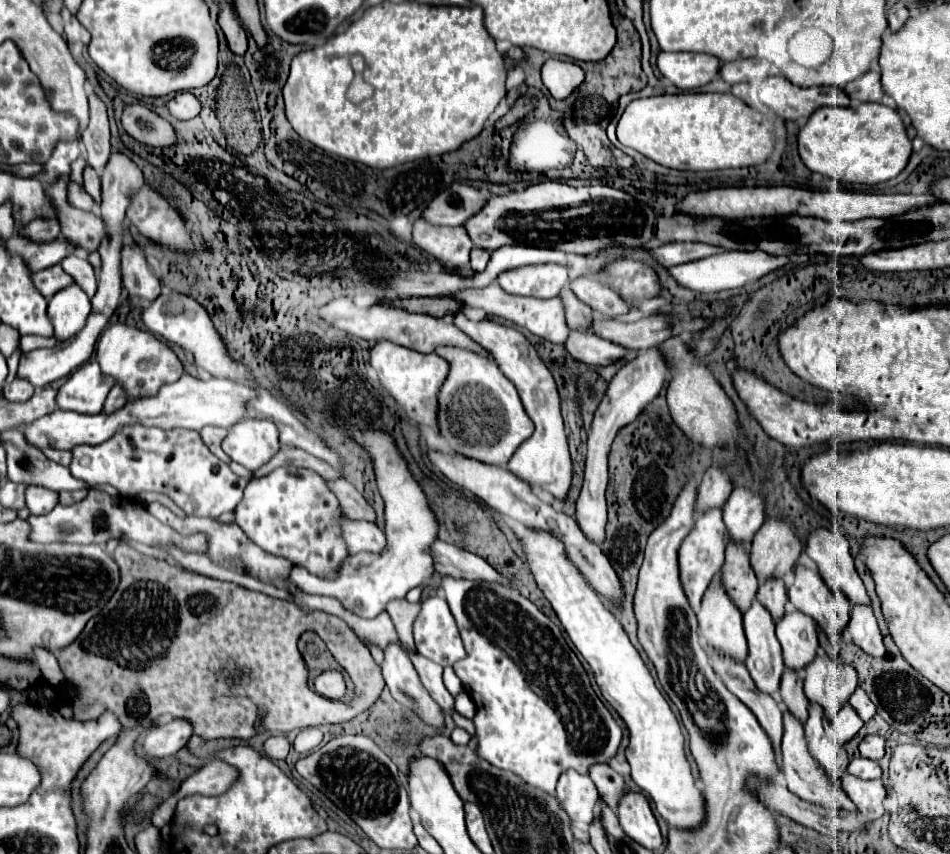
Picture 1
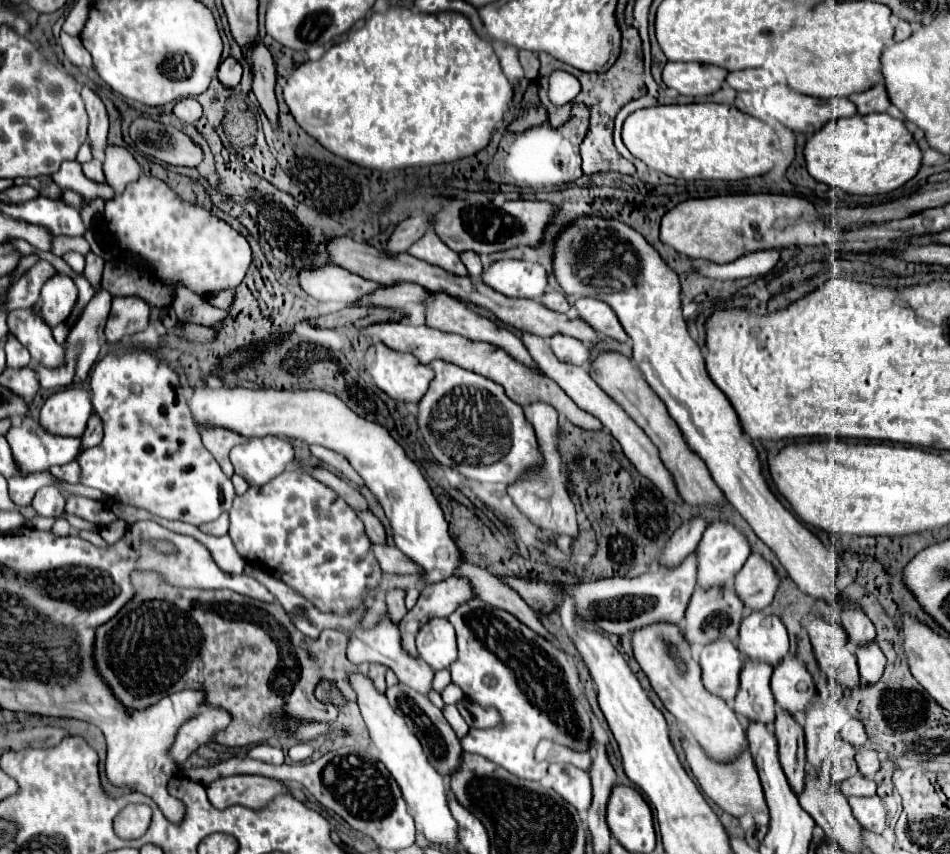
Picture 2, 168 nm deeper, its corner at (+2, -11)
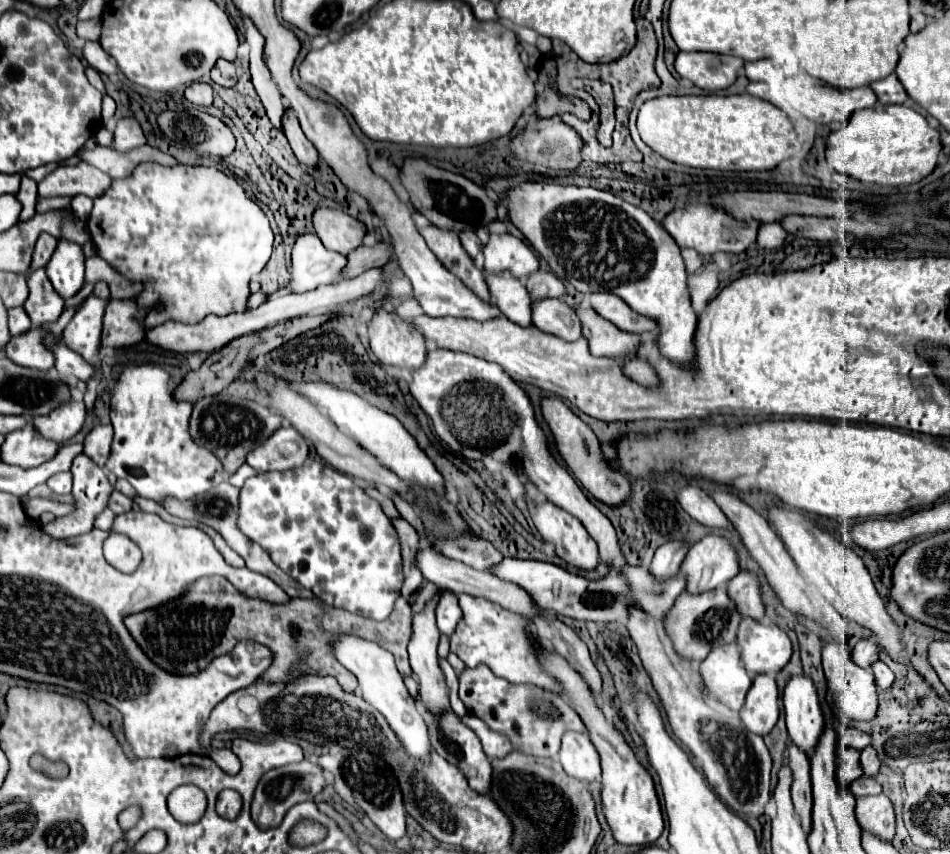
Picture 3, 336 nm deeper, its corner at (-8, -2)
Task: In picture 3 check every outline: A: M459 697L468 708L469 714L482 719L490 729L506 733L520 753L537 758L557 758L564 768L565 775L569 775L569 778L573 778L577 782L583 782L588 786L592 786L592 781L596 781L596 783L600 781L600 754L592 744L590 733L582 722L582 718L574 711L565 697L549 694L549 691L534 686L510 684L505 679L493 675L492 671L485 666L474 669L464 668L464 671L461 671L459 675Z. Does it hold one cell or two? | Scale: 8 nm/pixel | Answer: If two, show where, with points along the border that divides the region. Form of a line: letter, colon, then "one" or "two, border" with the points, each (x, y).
A: two, border (589, 738), (579, 732), (568, 731), (561, 738), (558, 758)

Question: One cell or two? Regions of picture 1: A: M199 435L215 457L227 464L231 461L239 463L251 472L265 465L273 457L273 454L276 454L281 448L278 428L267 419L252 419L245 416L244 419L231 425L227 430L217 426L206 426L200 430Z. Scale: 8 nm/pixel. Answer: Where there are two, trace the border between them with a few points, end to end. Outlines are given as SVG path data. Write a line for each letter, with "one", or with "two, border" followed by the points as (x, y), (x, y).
A: two, border (227, 430), (220, 445), (223, 452), (231, 460)

